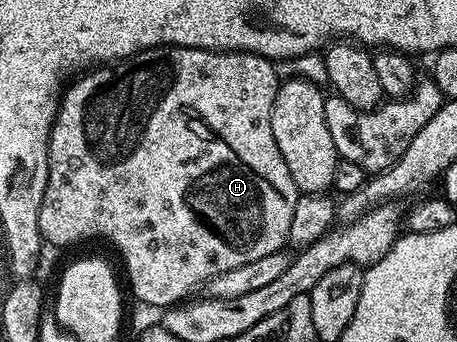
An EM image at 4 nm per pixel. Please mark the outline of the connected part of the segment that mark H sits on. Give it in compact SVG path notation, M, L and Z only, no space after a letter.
M160 45L157 49L144 49L133 57L125 57L123 61L108 63L88 72L92 71L78 78L65 93L63 90L48 134L48 182L38 215L40 236L47 244L49 241L52 245L72 245L87 237L105 237L112 241L128 268L133 295L144 305L163 307L175 306L191 298L191 293L199 285L207 286L223 273L254 263L254 259L262 259L262 255L270 255L289 244L298 190L290 175L290 167L286 167L286 159L282 159L282 151L278 151L278 143L274 143L272 108L278 76L277 66L269 58L259 57L256 53Z

